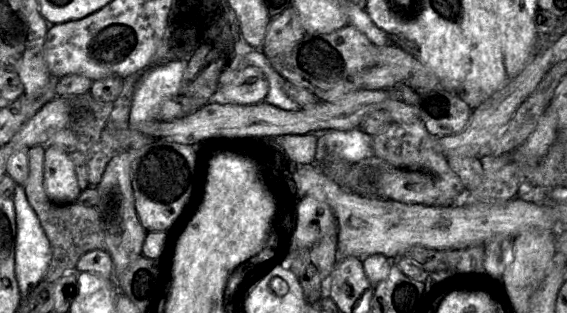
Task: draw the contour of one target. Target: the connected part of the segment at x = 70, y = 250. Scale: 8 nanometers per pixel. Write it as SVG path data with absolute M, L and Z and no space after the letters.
M35 145L28 149L29 175L24 188L51 246L52 258L45 279L54 282L62 275L75 271L83 254L95 249L106 251L106 245L99 214L94 206L83 206L76 202L57 204L48 197L44 188L44 155L44 145Z

